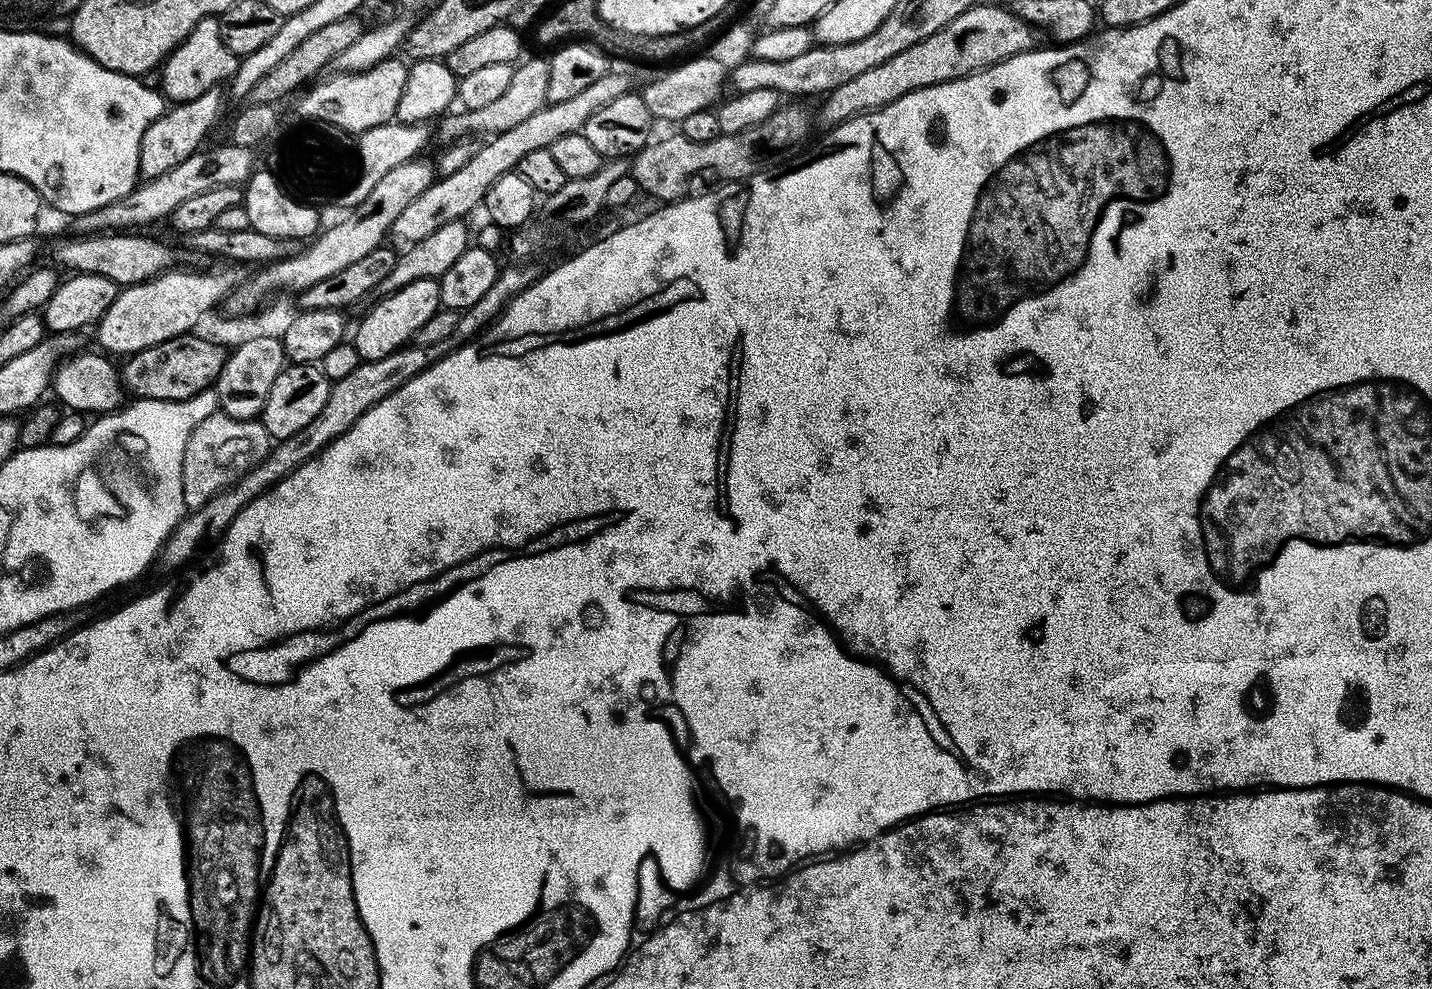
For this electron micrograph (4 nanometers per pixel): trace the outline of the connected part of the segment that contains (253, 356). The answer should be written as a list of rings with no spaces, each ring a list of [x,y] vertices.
[[[252,336],[244,340],[236,349],[228,352],[228,360],[222,366],[214,391],[219,411],[230,418],[239,420],[255,420],[263,413],[266,398],[270,398],[270,386],[274,386],[274,378],[286,366],[284,341],[272,336]]]

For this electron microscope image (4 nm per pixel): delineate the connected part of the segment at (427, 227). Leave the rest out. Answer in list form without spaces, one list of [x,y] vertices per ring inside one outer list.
[[[610,70],[605,76],[598,78],[598,82],[586,86],[582,94],[574,94],[574,98],[566,98],[566,102],[547,103],[542,110],[530,114],[530,118],[525,118],[519,126],[485,139],[480,145],[478,154],[471,158],[466,166],[455,170],[454,174],[433,180],[428,188],[422,190],[410,202],[394,222],[391,235],[397,236],[398,239],[404,240],[405,245],[409,245],[426,238],[426,234],[434,234],[434,230],[438,230],[438,226],[446,226],[446,222],[468,218],[475,208],[479,209],[483,205],[490,186],[494,186],[494,182],[498,182],[502,174],[515,172],[518,162],[522,162],[526,154],[550,147],[554,142],[558,142],[558,138],[562,138],[562,134],[581,131],[590,114],[606,106],[606,102],[614,102],[614,98],[622,98],[622,94],[626,94],[629,90],[627,74]]]

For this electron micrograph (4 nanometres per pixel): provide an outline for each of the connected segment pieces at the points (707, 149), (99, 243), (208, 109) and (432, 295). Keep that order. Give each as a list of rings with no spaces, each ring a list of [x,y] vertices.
[[[788,102],[776,109],[766,122],[754,126],[750,130],[742,130],[738,134],[729,136],[721,135],[710,142],[690,142],[690,138],[673,134],[665,140],[653,139],[645,148],[641,148],[630,160],[630,175],[637,183],[639,191],[654,199],[656,202],[675,202],[677,200],[686,200],[689,196],[703,196],[705,192],[715,189],[715,184],[732,184],[735,180],[747,182],[761,171],[764,159],[771,152],[780,152],[783,148],[796,148],[808,136],[808,127],[812,120],[808,117],[808,112],[803,108],[803,103]]]
[[[120,230],[115,234],[93,234],[64,240],[52,256],[67,271],[72,274],[83,274],[86,276],[105,276],[110,278],[117,286],[127,286],[142,283],[144,280],[155,278],[161,272],[175,269],[176,252],[168,244],[160,240],[151,240],[148,234],[129,234]]]
[[[219,87],[211,88],[190,102],[169,107],[157,120],[150,122],[150,126],[146,126],[138,150],[138,166],[144,180],[153,180],[166,174],[166,170],[174,170],[178,162],[186,162],[186,158],[201,151],[203,144],[200,143],[207,138],[208,131],[215,126],[224,108],[224,96],[220,91]]]
[[[418,278],[389,296],[380,296],[377,304],[365,314],[356,328],[356,333],[351,333],[350,343],[358,350],[361,361],[381,360],[398,349],[411,345],[415,341],[418,330],[434,318],[434,314],[441,311],[440,281],[430,278]]]

